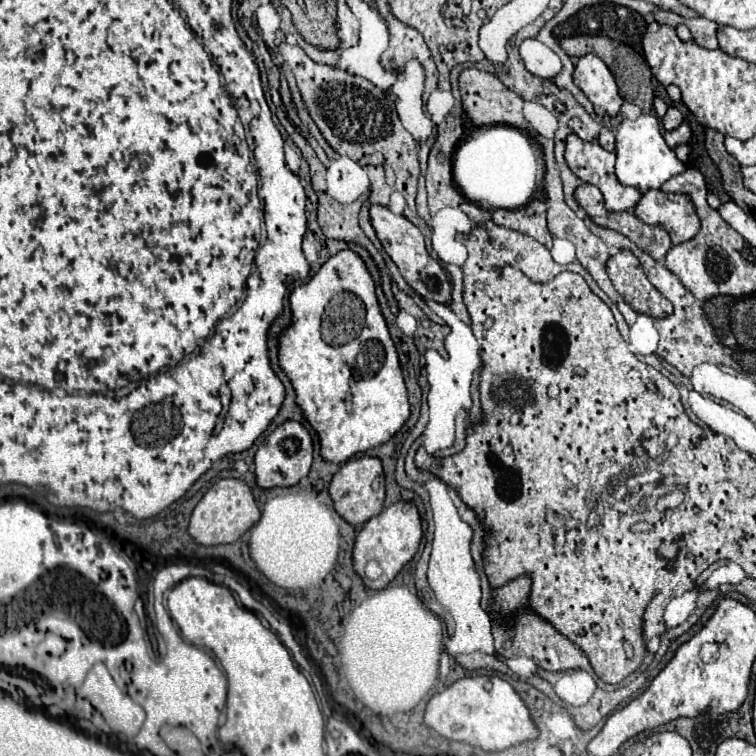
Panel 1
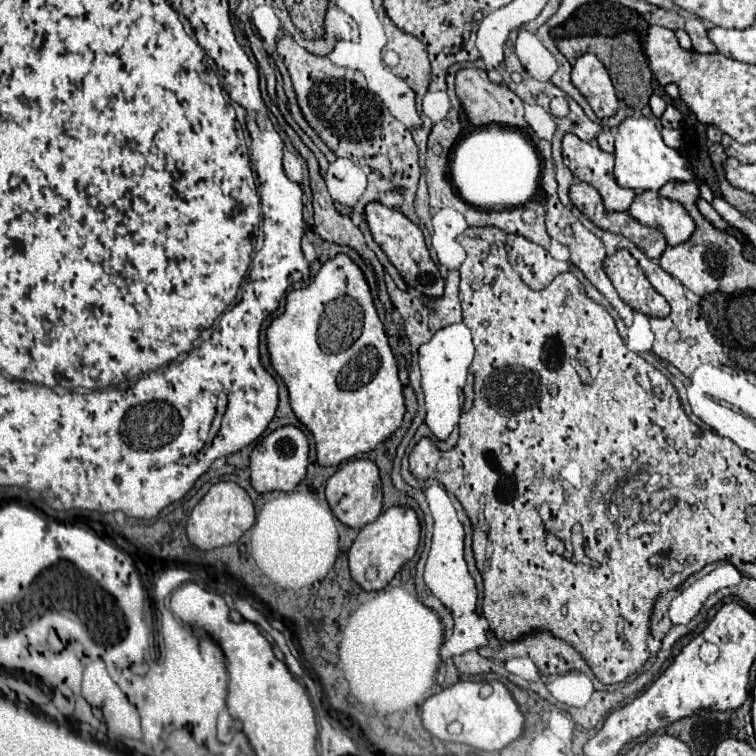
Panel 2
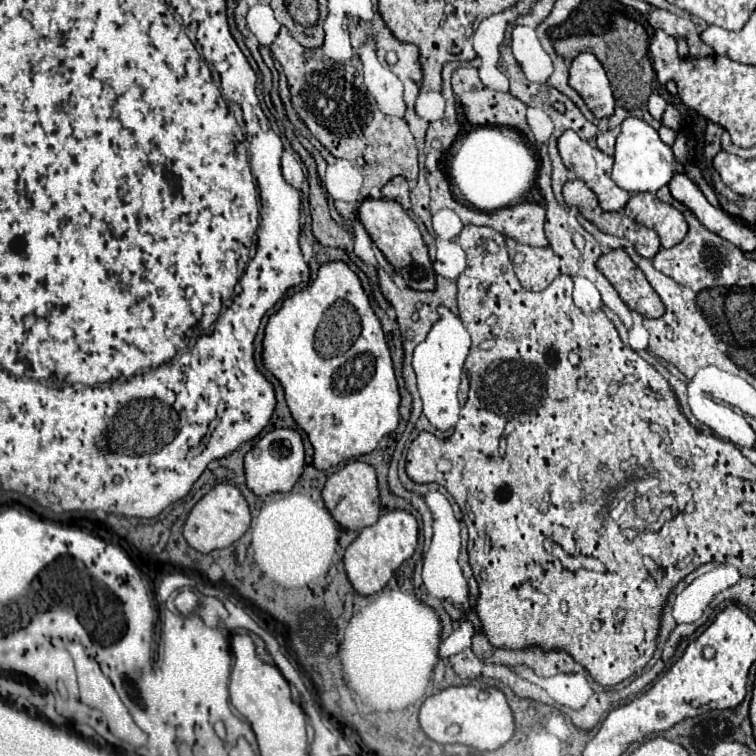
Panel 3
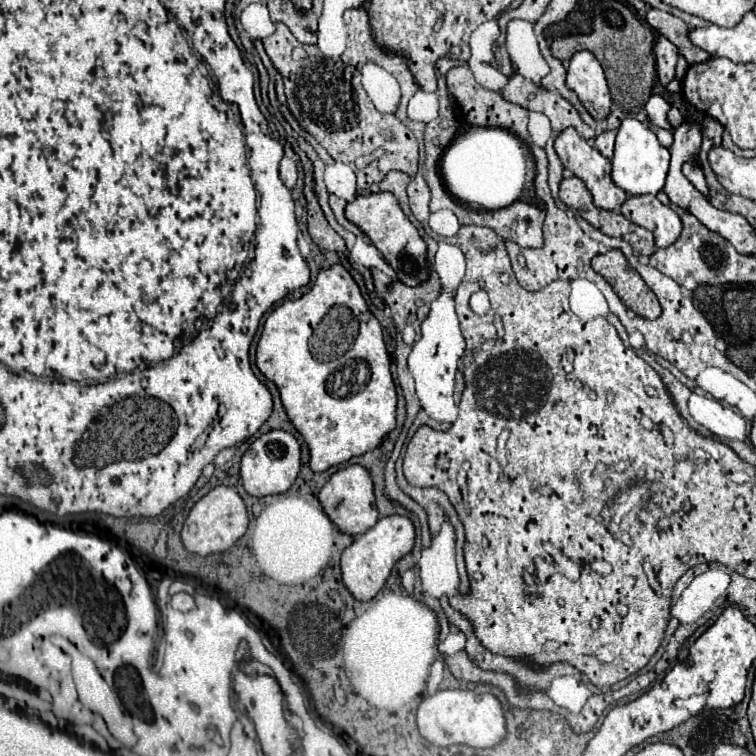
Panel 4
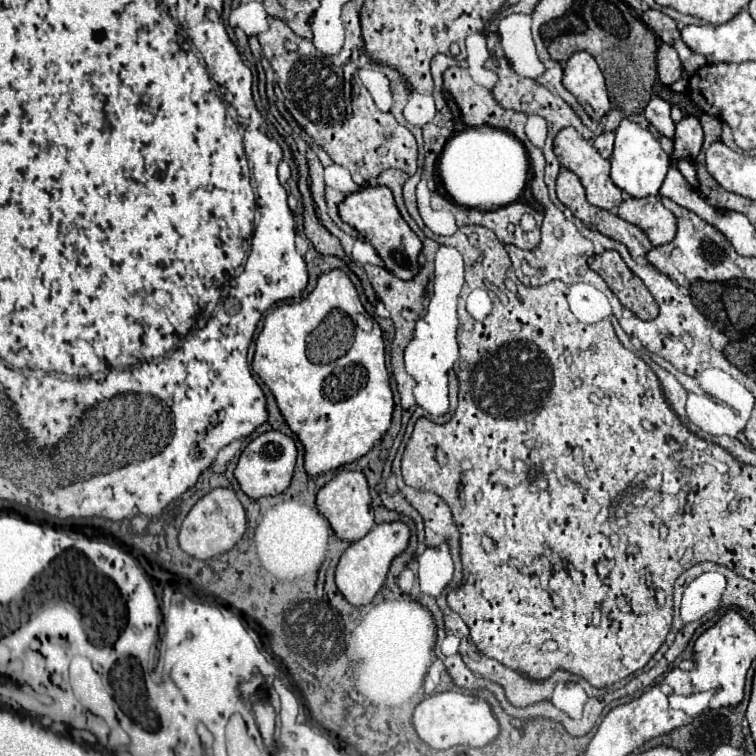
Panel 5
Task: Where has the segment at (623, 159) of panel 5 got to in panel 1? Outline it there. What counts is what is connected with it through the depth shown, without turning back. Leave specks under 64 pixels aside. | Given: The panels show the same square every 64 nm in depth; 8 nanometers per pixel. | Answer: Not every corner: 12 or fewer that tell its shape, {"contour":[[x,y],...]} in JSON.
{"contour":[[654,114],[622,120],[616,176],[642,192],[684,164]]}

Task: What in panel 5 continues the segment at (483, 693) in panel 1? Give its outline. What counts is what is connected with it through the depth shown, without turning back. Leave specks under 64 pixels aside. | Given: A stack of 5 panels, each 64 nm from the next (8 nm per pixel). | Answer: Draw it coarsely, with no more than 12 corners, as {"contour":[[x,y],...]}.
{"contour":[[466,692],[426,696],[418,736],[436,750],[500,734],[492,706]]}

